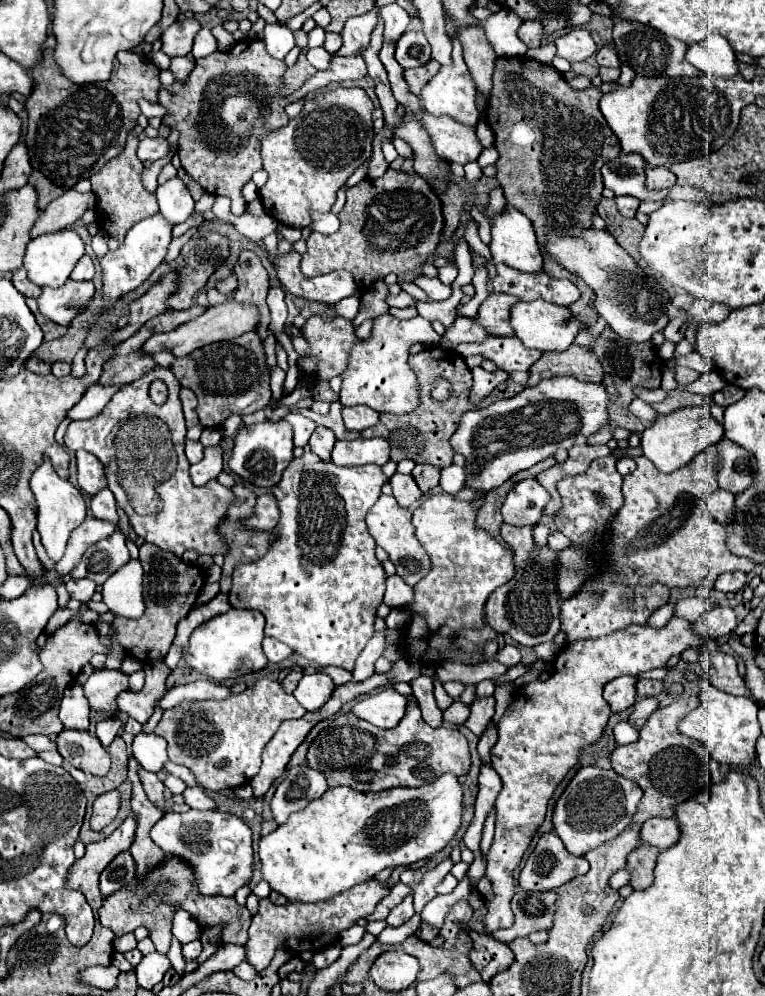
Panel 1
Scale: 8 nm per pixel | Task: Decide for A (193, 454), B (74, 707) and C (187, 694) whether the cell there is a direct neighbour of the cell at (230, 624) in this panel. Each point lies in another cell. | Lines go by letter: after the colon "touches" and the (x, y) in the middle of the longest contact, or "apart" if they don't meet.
A: apart
B: apart
C: touches (213, 680)

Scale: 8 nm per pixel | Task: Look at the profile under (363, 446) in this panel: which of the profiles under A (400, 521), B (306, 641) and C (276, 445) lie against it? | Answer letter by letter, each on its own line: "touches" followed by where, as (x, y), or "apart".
A: apart
B: touches (354, 466)
C: apart

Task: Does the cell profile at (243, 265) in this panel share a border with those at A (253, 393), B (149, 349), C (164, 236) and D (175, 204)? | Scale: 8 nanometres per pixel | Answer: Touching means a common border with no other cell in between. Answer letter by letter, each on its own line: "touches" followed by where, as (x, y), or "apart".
A: touches (258, 335)
B: touches (248, 304)
C: apart
D: apart

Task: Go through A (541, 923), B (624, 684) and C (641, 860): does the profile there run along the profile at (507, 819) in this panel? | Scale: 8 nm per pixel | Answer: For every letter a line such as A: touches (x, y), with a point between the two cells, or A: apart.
A: touches (512, 913)
B: touches (606, 684)
C: apart

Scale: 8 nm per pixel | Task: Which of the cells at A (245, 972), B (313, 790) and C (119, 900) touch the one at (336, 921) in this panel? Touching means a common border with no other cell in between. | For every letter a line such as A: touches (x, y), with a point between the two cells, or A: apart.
A: touches (252, 964)
B: apart
C: touches (248, 930)

